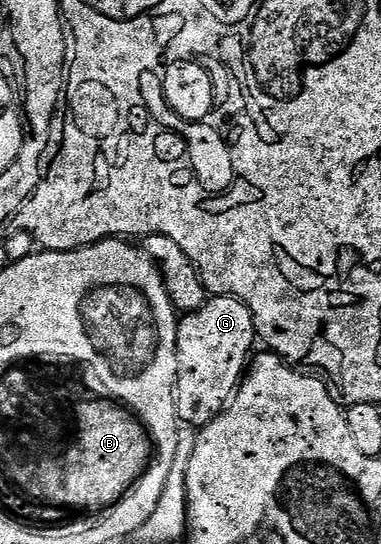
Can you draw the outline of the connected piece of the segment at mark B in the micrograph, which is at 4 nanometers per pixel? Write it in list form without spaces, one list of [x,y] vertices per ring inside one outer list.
[[[104,399],[105,401],[85,401],[77,409],[77,429],[81,434],[77,437],[77,446],[69,453],[69,462],[65,465],[66,477],[63,478],[64,488],[67,490],[67,501],[73,505],[78,505],[79,508],[85,509],[81,511],[100,511],[102,509],[109,508],[110,505],[113,505],[119,500],[125,492],[127,492],[130,487],[139,480],[139,478],[145,474],[146,469],[149,468],[154,456],[155,456],[155,446],[153,443],[152,437],[149,435],[149,430],[146,429],[144,423],[141,422],[141,418],[133,412],[132,409],[126,407],[124,404],[118,403],[113,399]]]

